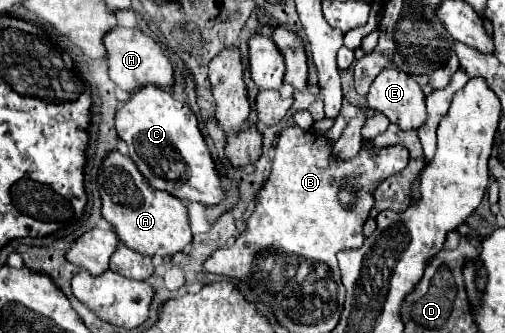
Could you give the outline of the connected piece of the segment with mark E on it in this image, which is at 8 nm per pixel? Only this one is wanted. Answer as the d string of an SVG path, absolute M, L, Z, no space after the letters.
M388 67L374 79L366 101L402 131L420 129L426 123L426 105L420 85L394 67Z

